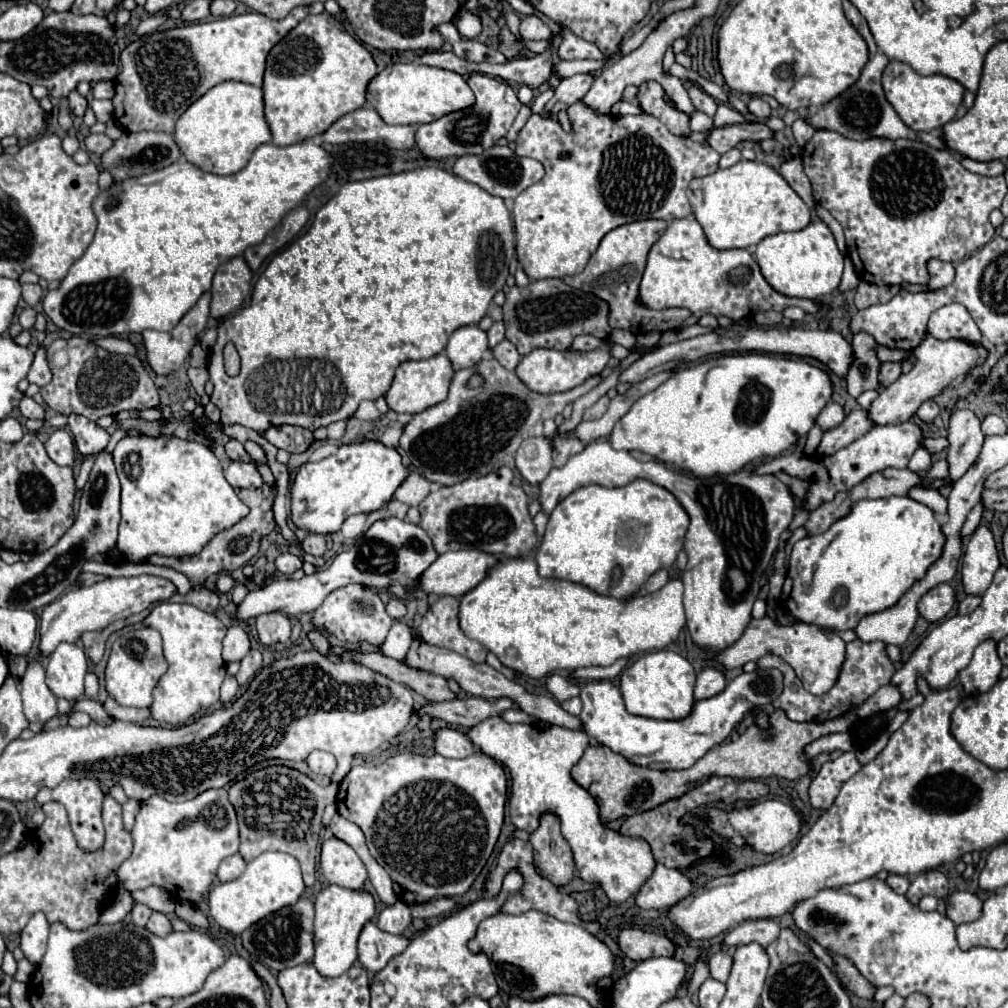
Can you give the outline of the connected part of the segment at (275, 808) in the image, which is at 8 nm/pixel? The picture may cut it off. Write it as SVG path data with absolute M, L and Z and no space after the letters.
M276 765L258 769L228 789L230 801L238 813L240 825L240 855L252 861L264 851L284 851L298 859L304 883L310 887L316 881L316 847L326 809L326 787L316 785L300 771Z

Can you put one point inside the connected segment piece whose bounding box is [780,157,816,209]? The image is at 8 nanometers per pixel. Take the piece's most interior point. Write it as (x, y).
(793, 171)

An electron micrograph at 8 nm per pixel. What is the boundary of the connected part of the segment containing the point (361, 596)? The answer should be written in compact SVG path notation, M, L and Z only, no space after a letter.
M346 585L342 589L332 591L324 603L316 609L314 619L312 619L316 629L326 629L326 633L334 635L342 645L352 647L358 645L358 641L370 643L380 647L390 631L392 625L392 617L388 617L382 599L378 597L376 591L364 587L364 585Z

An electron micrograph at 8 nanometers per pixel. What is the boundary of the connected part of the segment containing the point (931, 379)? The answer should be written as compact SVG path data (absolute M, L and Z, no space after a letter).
M928 335L914 351L914 367L912 371L900 375L892 385L880 391L880 395L872 401L868 409L868 417L874 425L896 425L906 423L912 419L916 409L936 395L940 395L958 375L968 373L974 365L984 363L986 349L980 345L968 345L966 341L950 339L950 341L938 341L932 335Z

